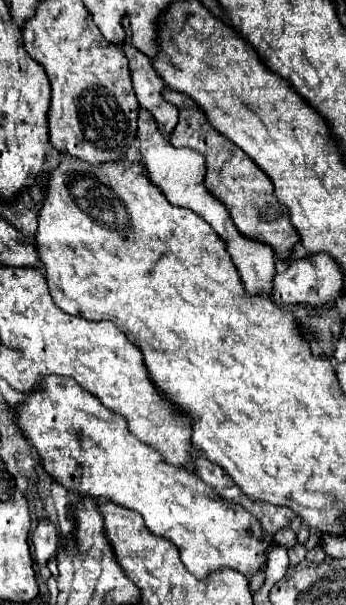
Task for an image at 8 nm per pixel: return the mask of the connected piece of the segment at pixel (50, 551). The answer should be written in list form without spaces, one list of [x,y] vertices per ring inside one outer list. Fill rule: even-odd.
[[[41,521],[35,533],[31,535],[31,541],[35,547],[35,559],[39,565],[47,565],[51,559],[55,559],[57,545],[59,545],[55,525],[51,525],[49,521]]]

